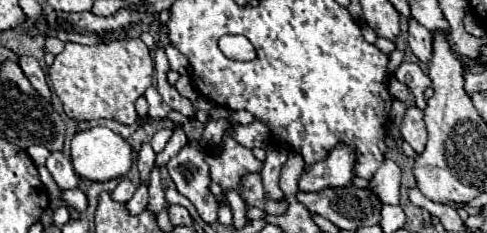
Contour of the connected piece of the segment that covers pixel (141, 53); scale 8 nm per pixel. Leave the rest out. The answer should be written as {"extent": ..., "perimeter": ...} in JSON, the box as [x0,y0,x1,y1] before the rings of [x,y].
{"extent":[49,39,153,125],"perimeter":[[[141,39],[115,41],[109,45],[79,45],[69,41],[65,43],[65,49],[55,55],[55,63],[49,69],[49,79],[71,119],[91,121],[103,117],[123,125],[133,125],[137,121],[135,99],[151,87],[153,73],[151,53]]]}

